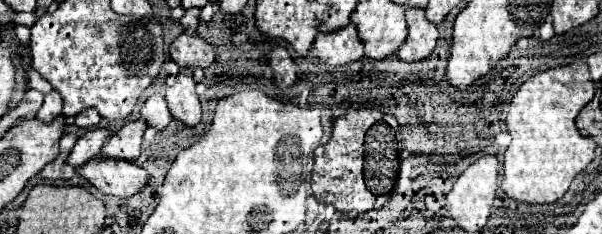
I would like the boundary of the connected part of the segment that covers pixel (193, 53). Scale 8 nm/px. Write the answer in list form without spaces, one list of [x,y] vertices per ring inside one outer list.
[[[181,34],[169,46],[169,54],[179,68],[209,68],[215,60],[215,46],[207,44],[197,34]]]

